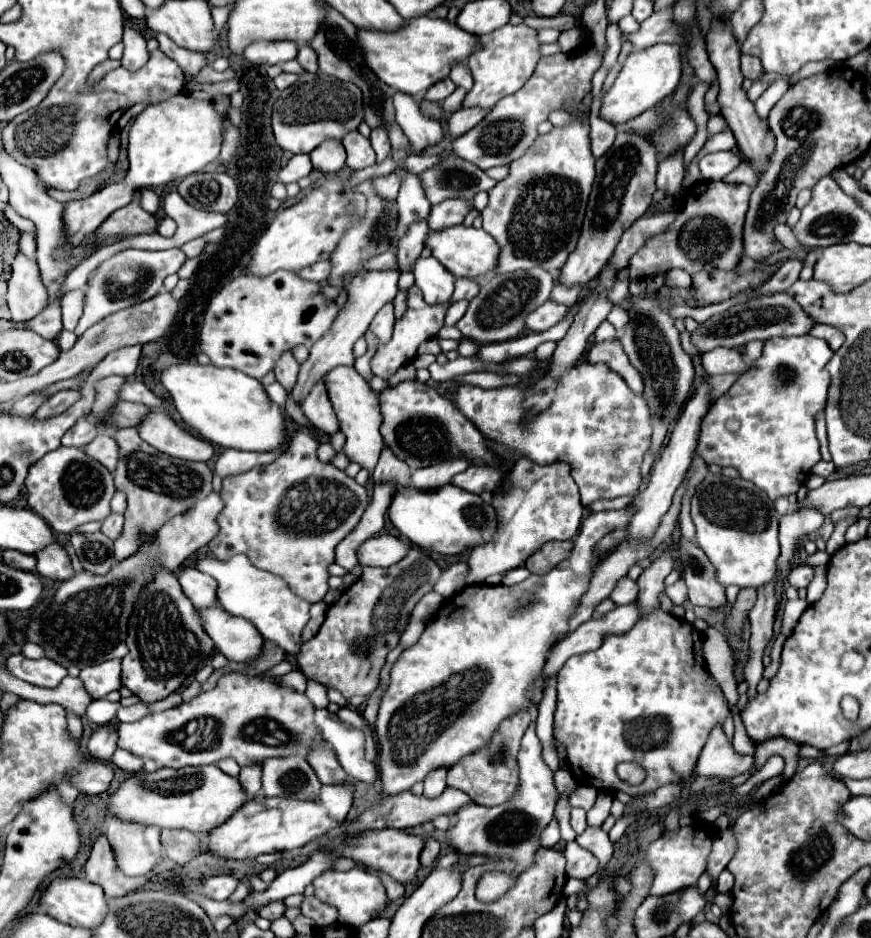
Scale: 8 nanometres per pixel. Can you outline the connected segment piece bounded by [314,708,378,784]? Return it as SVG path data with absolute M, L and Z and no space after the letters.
M326 708L316 710L314 720L324 740L336 752L336 758L346 770L346 774L352 776L354 780L374 784L378 778L378 768L374 762L368 762L364 756L366 754L364 752L364 732L340 722L340 718L330 714Z

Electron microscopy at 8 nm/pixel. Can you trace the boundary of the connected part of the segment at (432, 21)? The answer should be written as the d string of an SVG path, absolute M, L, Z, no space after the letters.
M418 16L414 20L408 20L400 30L394 32L380 32L380 30L358 30L360 48L364 52L364 60L368 62L368 68L384 80L388 86L392 86L398 92L404 94L420 94L426 92L432 84L446 78L450 72L450 66L456 60L466 60L468 54L478 46L478 36L472 36L464 30L460 30L456 24L440 18L430 16Z

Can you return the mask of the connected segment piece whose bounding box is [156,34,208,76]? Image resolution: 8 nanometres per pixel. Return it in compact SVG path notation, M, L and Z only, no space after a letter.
M158 34L156 40L160 42L160 50L162 50L166 56L170 56L170 58L172 58L186 74L190 74L190 76L194 76L202 66L208 64L206 58L204 58L204 54L200 54L200 52L190 52L190 50L184 50L184 48L176 46L166 34Z

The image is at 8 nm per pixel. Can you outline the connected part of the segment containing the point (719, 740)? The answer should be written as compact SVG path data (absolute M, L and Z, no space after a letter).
M714 728L704 750L700 752L696 774L698 776L722 776L732 778L740 774L756 774L758 768L754 766L754 756L738 754L722 728Z

